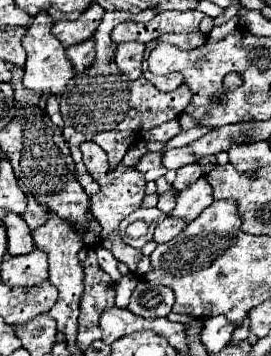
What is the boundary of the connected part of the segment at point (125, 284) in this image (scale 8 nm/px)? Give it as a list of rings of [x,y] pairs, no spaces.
[[[133,273],[123,275],[123,277],[115,283],[115,293],[117,293],[115,305],[117,305],[117,307],[127,307],[129,297],[131,297],[131,291],[135,289],[135,285],[137,285],[137,283],[139,283],[139,277],[135,277]]]

